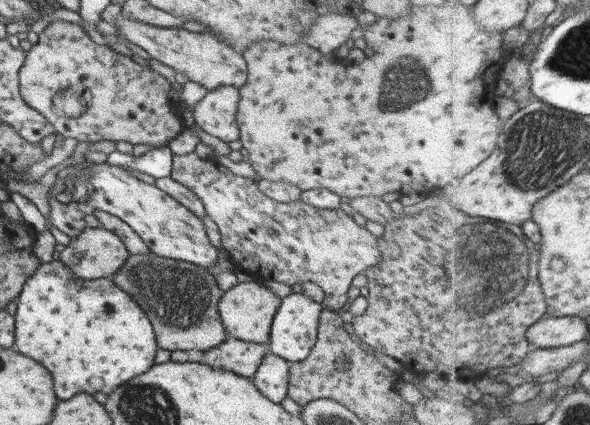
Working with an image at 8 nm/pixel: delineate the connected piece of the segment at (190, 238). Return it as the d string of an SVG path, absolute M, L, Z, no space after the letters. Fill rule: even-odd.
M81 157L79 163L70 166L88 174L87 179L84 177L81 179L90 182L92 193L85 198L85 201L70 201L67 204L61 204L53 196L47 194L47 220L54 229L57 228L72 239L78 236L78 233L82 232L85 227L84 216L86 214L92 215L94 210L102 211L125 222L144 241L150 253L162 258L191 262L208 270L213 268L217 252L204 233L201 219L180 205L180 202L176 202L173 197L154 185L138 180L120 167L108 166L106 162L95 167L94 164L86 162Z

